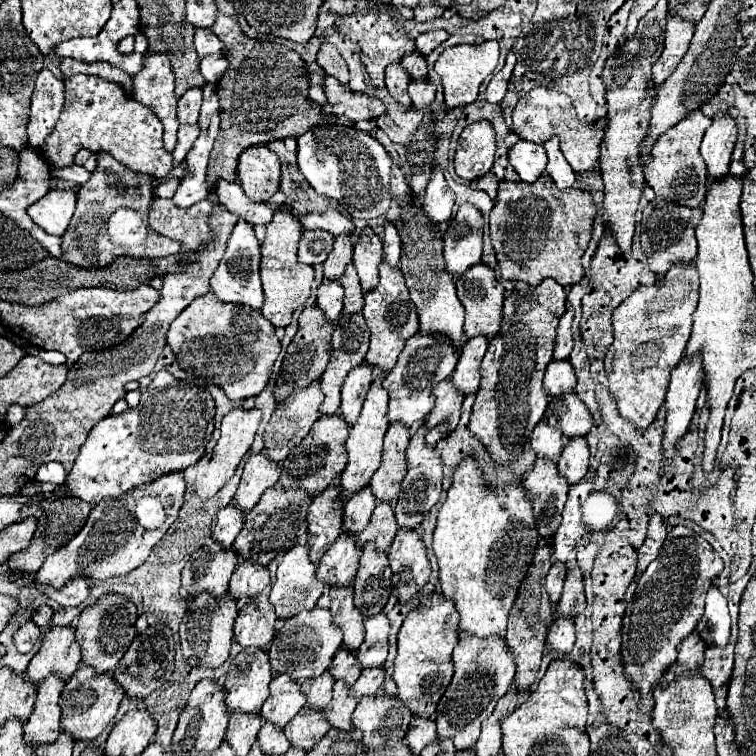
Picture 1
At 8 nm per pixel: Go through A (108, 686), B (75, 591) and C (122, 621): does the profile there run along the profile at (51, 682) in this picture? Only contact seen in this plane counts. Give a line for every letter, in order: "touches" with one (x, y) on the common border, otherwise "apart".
A: touches (60, 706)
B: apart
C: apart

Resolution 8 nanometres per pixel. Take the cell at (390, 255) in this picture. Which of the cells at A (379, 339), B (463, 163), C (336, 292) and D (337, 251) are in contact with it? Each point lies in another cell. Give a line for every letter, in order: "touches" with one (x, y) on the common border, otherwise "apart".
A: touches (388, 263)
B: apart
C: apart
D: apart

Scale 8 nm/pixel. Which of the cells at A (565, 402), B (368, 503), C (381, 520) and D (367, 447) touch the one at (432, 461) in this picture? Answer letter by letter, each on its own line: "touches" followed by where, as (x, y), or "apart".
A: apart
B: apart
C: touches (395, 515)
D: apart

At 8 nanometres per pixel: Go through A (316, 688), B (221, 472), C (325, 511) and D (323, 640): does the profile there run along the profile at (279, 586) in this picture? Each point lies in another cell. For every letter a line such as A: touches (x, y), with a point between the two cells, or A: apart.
A: apart
B: apart
C: touches (309, 555)
D: touches (298, 612)

